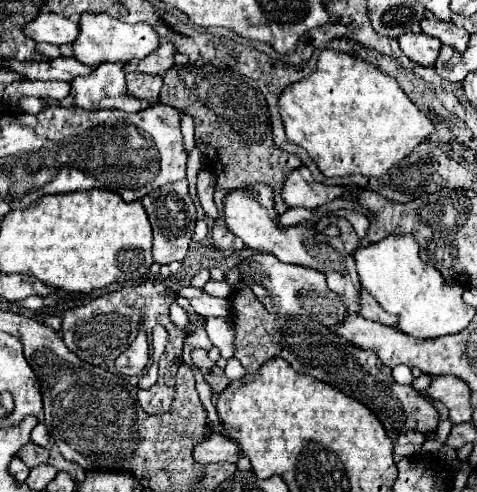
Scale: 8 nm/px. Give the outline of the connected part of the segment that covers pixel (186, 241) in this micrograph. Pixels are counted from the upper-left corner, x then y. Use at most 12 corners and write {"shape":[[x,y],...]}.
{"shape":[[188,182],[152,190],[142,206],[154,262],[182,260],[196,224]]}

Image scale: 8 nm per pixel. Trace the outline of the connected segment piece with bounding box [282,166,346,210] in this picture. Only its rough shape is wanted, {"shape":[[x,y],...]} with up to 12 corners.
{"shape":[[306,166],[284,178],[282,200],[314,210],[344,186],[318,184]]}

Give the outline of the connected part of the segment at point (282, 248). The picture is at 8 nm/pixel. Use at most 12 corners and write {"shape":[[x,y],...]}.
{"shape":[[272,188],[224,198],[228,228],[258,252],[314,268],[360,312],[354,258],[338,236],[278,226]]}

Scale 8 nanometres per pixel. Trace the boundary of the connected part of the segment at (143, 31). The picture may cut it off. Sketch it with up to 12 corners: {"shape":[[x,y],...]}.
{"shape":[[80,14],[74,58],[86,66],[142,60],[158,46],[148,24]]}

